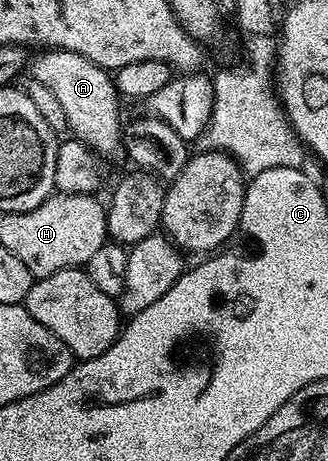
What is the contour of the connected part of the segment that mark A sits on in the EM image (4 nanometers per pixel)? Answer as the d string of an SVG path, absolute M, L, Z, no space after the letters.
M52 49L42 51L38 58L28 65L28 76L36 79L36 83L44 83L56 95L60 107L64 107L66 124L69 132L77 140L83 141L88 148L93 149L99 158L106 159L124 145L124 130L122 121L118 118L118 101L120 94L114 86L113 76L107 70L101 69L96 63L76 55L72 51Z

